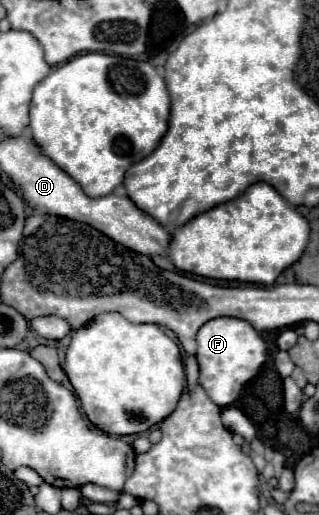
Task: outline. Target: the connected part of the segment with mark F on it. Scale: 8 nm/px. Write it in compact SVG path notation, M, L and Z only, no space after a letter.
M213 318L197 332L197 362L199 384L207 390L211 400L221 408L233 404L241 388L251 382L267 360L267 346L259 332L239 318Z

